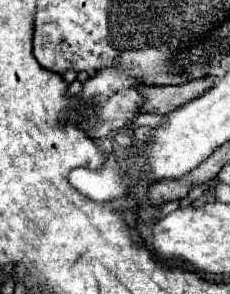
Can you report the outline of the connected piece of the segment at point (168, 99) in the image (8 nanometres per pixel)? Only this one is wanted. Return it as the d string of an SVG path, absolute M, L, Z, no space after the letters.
M205 77L205 79L197 79L197 81L189 81L183 85L165 85L165 87L139 87L139 91L145 97L145 103L141 107L143 113L171 113L177 107L197 99L199 95L203 95L205 91L209 91L213 87L213 79Z

